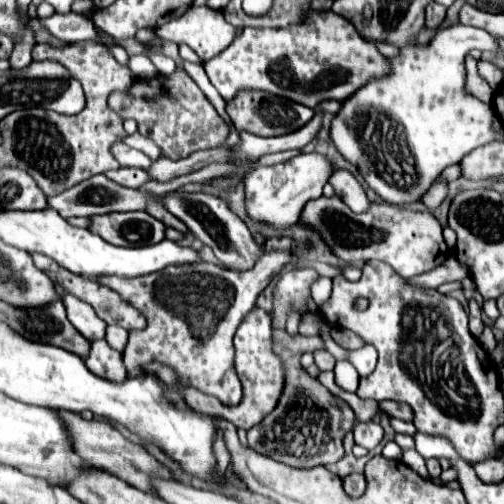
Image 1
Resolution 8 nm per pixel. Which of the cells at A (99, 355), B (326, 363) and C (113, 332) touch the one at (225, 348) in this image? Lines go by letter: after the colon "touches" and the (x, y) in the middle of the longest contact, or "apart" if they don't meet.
A: touches (124, 364)
B: apart
C: touches (127, 341)

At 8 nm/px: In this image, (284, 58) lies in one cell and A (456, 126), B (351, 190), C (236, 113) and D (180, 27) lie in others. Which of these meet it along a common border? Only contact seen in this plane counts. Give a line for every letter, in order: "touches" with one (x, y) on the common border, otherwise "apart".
A: touches (369, 80)
B: apart
C: touches (276, 96)
D: touches (224, 49)

